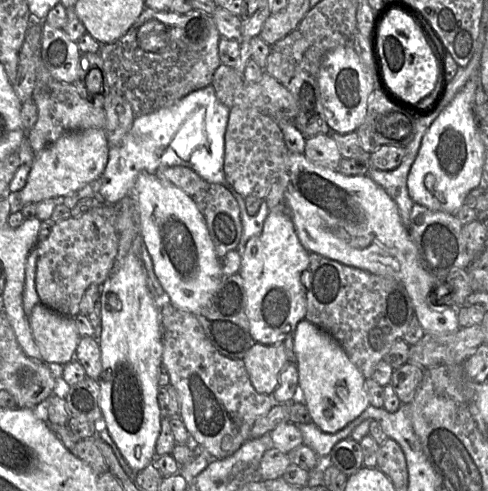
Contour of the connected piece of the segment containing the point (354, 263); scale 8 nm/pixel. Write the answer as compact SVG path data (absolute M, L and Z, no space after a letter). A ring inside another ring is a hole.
M290 152L286 171L285 197L289 215L307 251L346 266L400 280L425 334L446 335L460 328L455 308L435 301L434 286L439 279L421 267L416 246L401 221L398 207L380 185L367 175L347 176L338 170L315 165L304 153Z

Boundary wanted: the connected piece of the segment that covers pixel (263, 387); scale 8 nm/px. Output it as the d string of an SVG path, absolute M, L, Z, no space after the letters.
M254 343L242 360L255 390L267 395L273 394L279 384L280 373L289 363L283 343Z

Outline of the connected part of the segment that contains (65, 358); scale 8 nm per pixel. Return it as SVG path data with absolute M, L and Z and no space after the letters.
M42 304L34 307L29 321L41 359L59 380L61 391L65 388L63 379L60 379L62 369L75 360L75 352L81 339L76 325L72 317L60 315Z

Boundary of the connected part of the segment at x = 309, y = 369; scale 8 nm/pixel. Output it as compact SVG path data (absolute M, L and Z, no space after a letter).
M303 319L297 324L292 336L297 370L299 373L299 395L312 418L312 423L326 433L336 433L360 416L370 405L365 387L365 378L359 369L351 362L340 343L328 332L315 324Z

